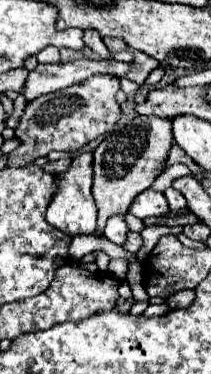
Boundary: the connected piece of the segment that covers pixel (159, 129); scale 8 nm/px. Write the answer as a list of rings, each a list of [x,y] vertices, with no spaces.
[[[137,116],[131,122],[127,122],[121,130],[103,138],[103,142],[93,152],[93,200],[99,208],[99,236],[103,234],[107,218],[117,212],[125,214],[133,198],[147,190],[153,184],[153,180],[163,172],[171,146],[171,118],[159,116]]]

